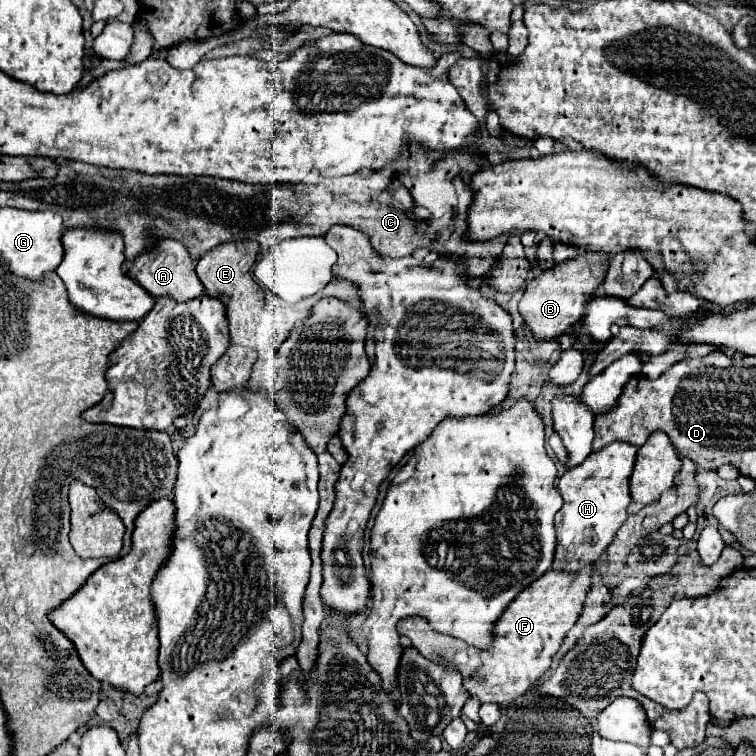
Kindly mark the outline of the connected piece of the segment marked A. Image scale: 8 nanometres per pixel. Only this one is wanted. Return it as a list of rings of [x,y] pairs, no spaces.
[[[162,239],[162,241],[158,241],[158,245],[156,245],[154,251],[138,255],[136,261],[132,263],[128,275],[140,287],[144,287],[154,299],[158,299],[158,297],[170,297],[170,299],[182,303],[182,301],[196,299],[198,295],[204,293],[204,287],[202,287],[200,279],[196,277],[194,263],[192,263],[188,251],[186,251],[186,247],[182,243],[178,243],[178,241],[172,241],[172,239]]]

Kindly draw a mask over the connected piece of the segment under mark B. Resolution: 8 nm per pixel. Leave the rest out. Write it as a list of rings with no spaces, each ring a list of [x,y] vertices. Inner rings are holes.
[[[584,253],[574,259],[564,261],[564,275],[556,269],[546,271],[540,277],[528,281],[522,299],[520,299],[520,315],[524,323],[532,327],[532,335],[536,341],[552,341],[566,333],[576,321],[584,315],[584,303],[594,295],[596,287],[602,283],[608,271],[608,257],[600,257],[596,253]],[[536,327],[536,329],[534,329]]]

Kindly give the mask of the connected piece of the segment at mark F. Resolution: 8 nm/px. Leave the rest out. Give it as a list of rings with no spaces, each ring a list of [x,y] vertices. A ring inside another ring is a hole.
[[[586,567],[576,573],[568,571],[546,571],[540,579],[536,579],[506,611],[500,615],[498,623],[494,623],[494,643],[486,651],[478,651],[462,639],[454,639],[452,635],[442,635],[430,627],[428,619],[406,617],[398,623],[398,631],[410,637],[412,645],[428,659],[434,655],[446,657],[452,665],[456,665],[462,673],[464,687],[470,697],[476,697],[480,703],[496,703],[508,705],[518,695],[526,693],[530,685],[534,685],[550,667],[552,655],[558,651],[564,635],[576,623],[582,613],[586,593],[592,587],[594,569]]]

